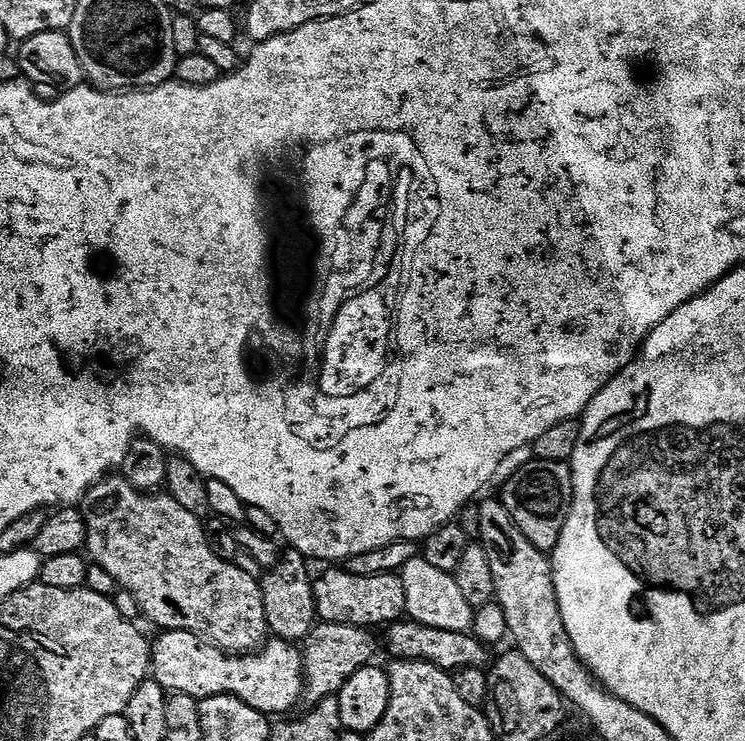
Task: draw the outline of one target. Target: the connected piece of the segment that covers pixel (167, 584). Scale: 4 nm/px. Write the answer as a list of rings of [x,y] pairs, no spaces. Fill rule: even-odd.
[[[109,474],[85,494],[82,501],[82,511],[84,521],[86,522],[86,530],[88,531],[88,543],[86,545],[87,555],[91,557],[99,568],[106,570],[106,574],[110,574],[110,578],[114,578],[117,585],[119,585],[123,591],[130,593],[130,595],[136,599],[137,609],[139,609],[141,613],[145,612],[145,614],[157,624],[157,629],[170,632],[174,630],[189,632],[190,634],[200,637],[201,640],[207,640],[208,643],[213,644],[215,648],[221,648],[223,652],[229,654],[247,654],[253,650],[259,649],[261,645],[265,643],[266,637],[269,635],[269,630],[268,623],[266,622],[266,606],[262,606],[260,580],[257,579],[257,577],[252,577],[248,572],[243,572],[238,565],[231,564],[228,560],[223,560],[223,558],[212,549],[212,544],[208,541],[207,534],[204,533],[205,521],[201,519],[201,517],[190,514],[190,510],[178,506],[178,502],[174,502],[172,496],[167,494],[139,492],[134,486],[130,486],[130,482],[125,480],[123,475]]]

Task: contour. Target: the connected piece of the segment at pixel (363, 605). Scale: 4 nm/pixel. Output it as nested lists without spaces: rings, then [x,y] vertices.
[[[332,566],[329,572],[317,575],[312,582],[316,615],[326,624],[345,624],[359,628],[379,629],[395,624],[406,616],[406,590],[399,575],[374,574],[365,578],[362,574],[350,574],[343,567]]]

